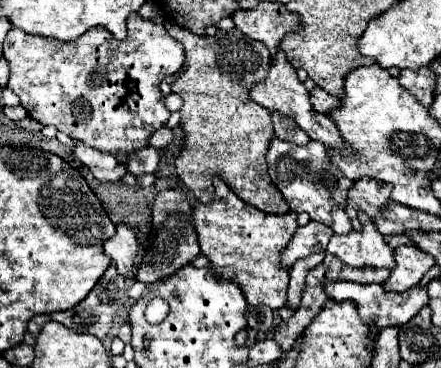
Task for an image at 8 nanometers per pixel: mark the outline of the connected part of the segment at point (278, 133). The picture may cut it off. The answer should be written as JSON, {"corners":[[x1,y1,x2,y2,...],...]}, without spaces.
{"corners":[[272,112,272,121,275,137,281,141,291,141,295,145,305,145,309,141,309,137,295,125,289,123,289,117,283,117,281,113]]}

